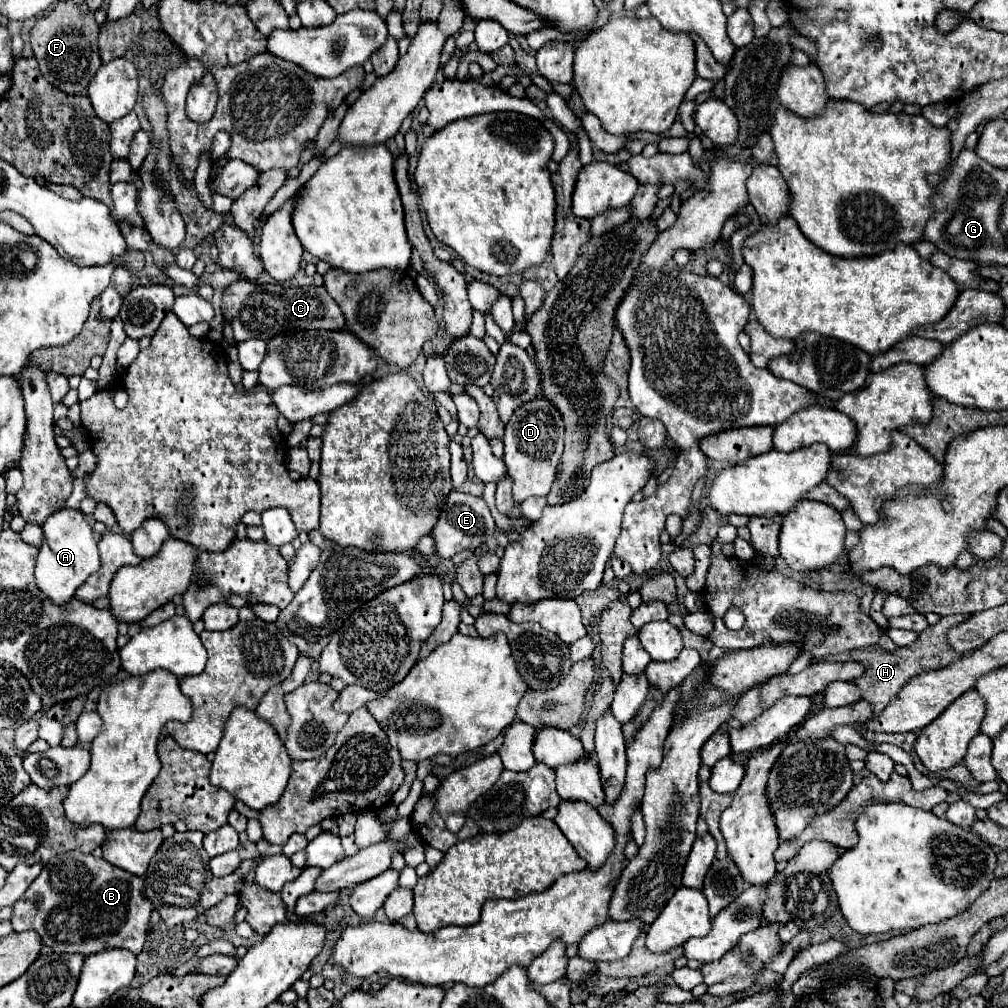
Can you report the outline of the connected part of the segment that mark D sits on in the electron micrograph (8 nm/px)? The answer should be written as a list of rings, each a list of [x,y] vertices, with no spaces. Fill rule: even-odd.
[[[537,397],[521,409],[517,409],[505,431],[505,455],[503,461],[507,465],[507,473],[513,479],[513,501],[523,503],[527,497],[545,497],[555,481],[555,471],[563,453],[563,421],[557,409],[545,401],[545,397]]]

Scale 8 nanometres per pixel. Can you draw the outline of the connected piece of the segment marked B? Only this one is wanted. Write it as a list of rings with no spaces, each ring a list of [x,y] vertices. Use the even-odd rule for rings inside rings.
[[[67,851],[63,855],[53,857],[43,867],[39,877],[23,893],[23,897],[13,905],[11,923],[13,923],[13,931],[27,931],[27,929],[37,931],[43,939],[43,945],[51,947],[55,953],[91,955],[109,947],[121,947],[137,955],[141,953],[145,943],[151,909],[153,905],[145,897],[145,885],[141,877],[117,869],[105,859],[95,859],[93,855],[85,855],[81,851]],[[85,865],[93,865],[93,877],[85,869]]]

